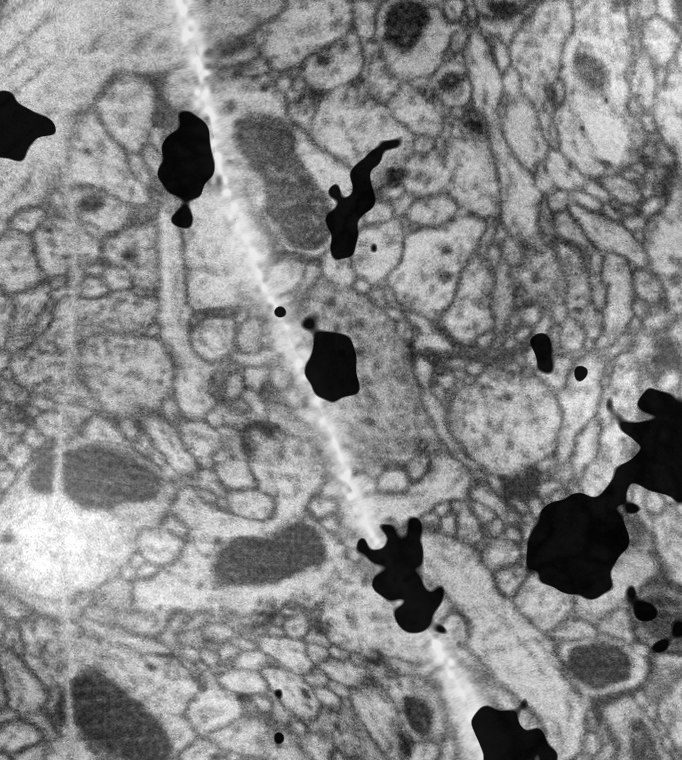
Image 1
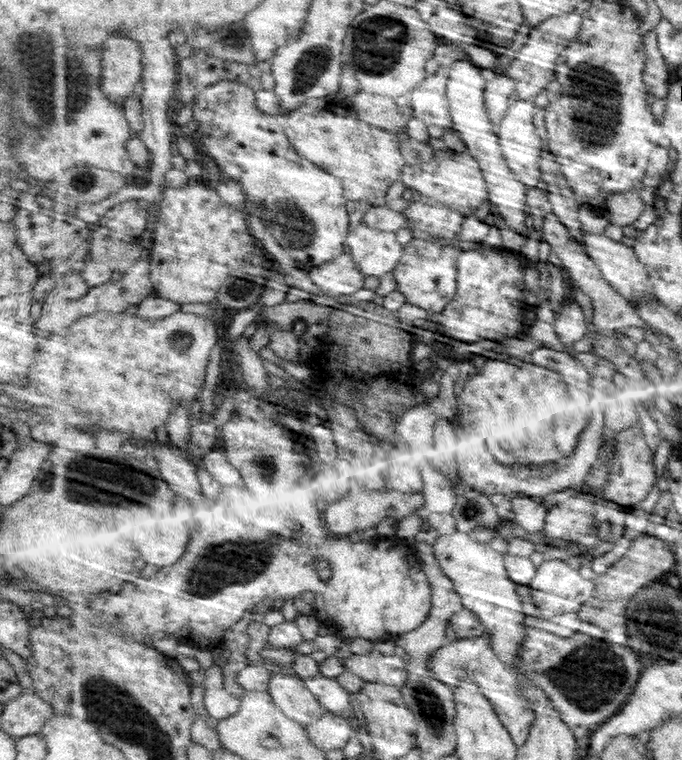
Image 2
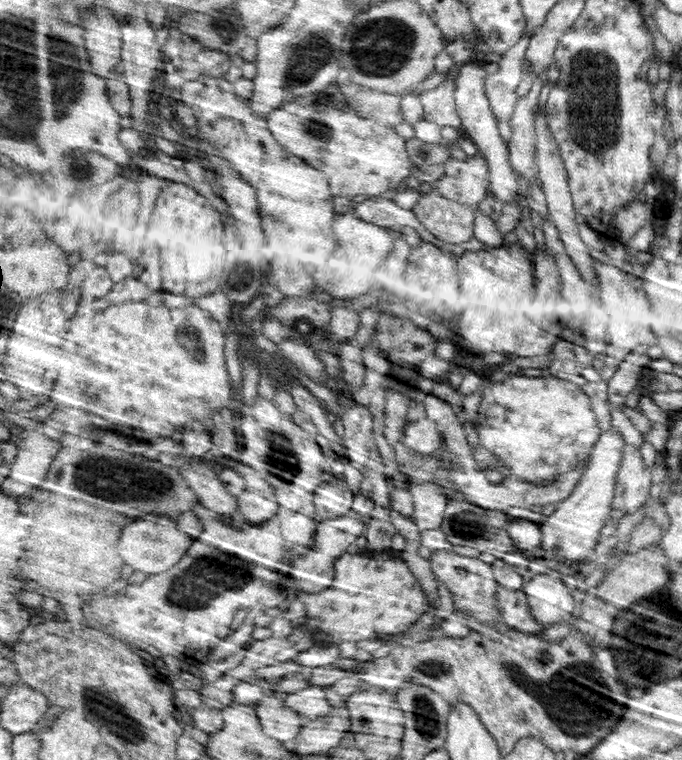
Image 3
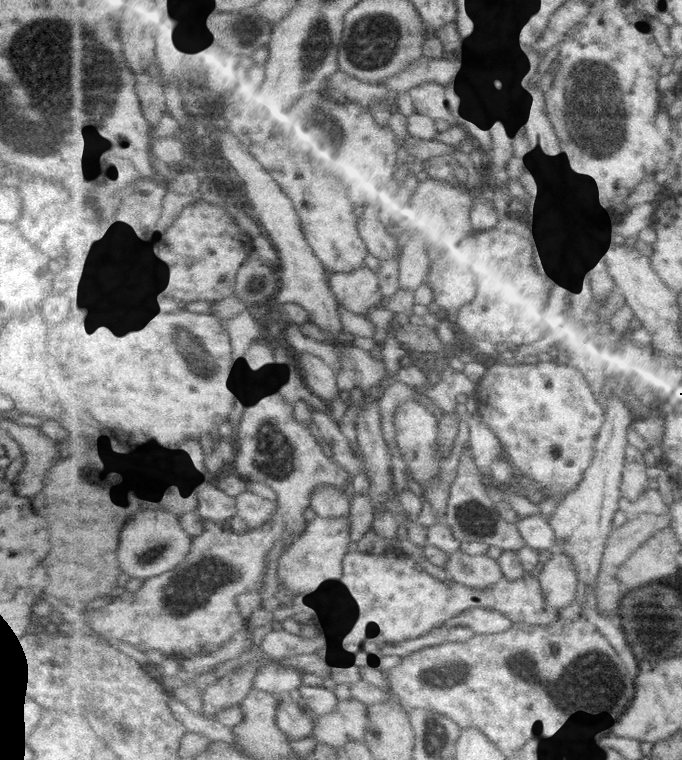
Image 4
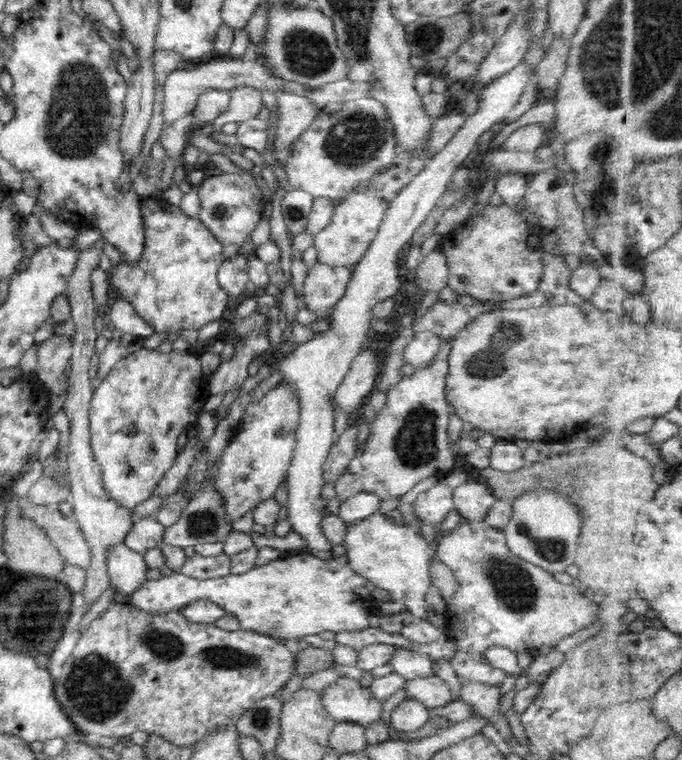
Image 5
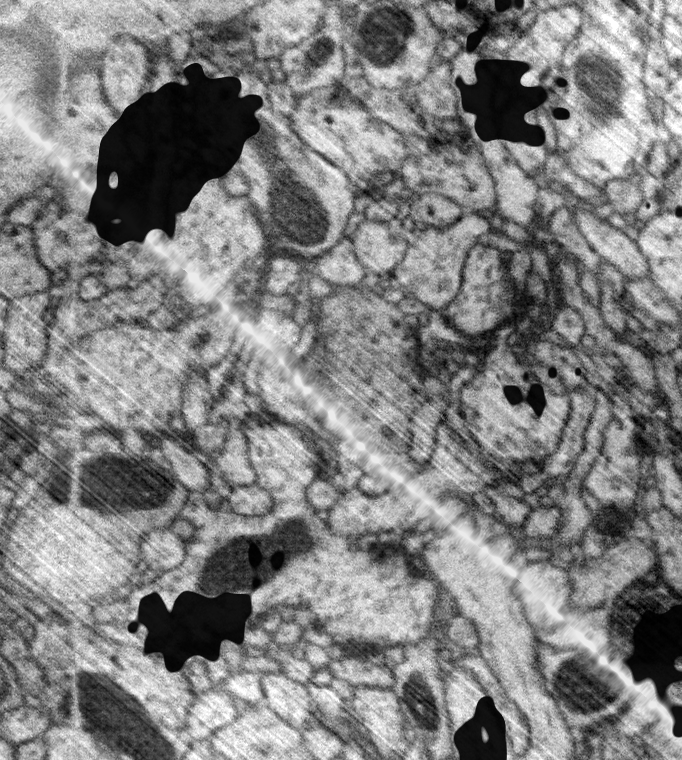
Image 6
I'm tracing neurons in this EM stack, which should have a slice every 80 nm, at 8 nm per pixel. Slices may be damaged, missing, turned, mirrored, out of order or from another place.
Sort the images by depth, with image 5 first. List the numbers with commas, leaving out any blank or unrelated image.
5, 4, 3, 2, 6, 1

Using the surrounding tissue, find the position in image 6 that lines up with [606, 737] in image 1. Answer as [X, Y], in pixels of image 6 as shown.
[590, 756]

